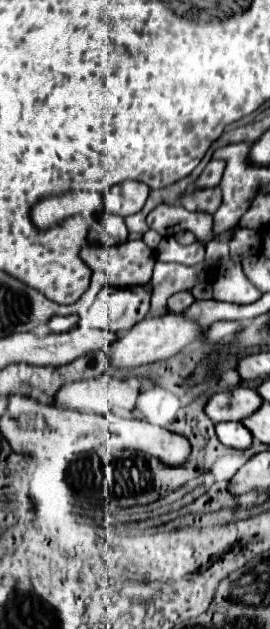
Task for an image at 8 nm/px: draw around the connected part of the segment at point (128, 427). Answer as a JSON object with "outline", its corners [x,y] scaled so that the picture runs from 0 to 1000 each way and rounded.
{"outline":[[[396,665],[404,700],[389,709],[404,715],[515,715],[559,725],[596,728],[619,738],[670,738],[693,731],[707,709],[700,703],[596,677],[544,674],[530,668],[463,668],[463,665]]]}

